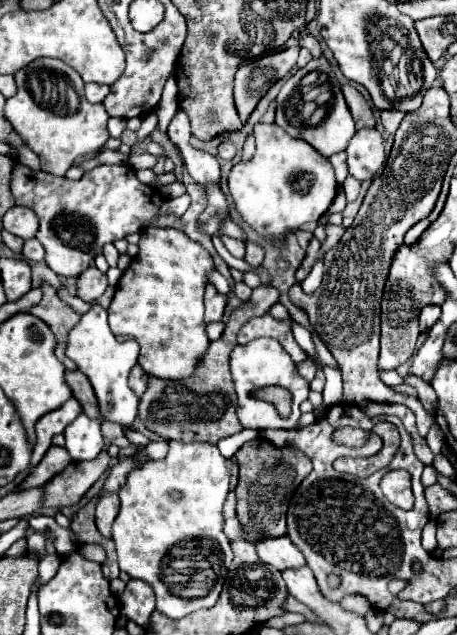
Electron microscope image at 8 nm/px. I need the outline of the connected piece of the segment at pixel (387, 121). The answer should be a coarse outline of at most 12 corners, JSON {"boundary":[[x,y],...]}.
{"boundary":[[398,110],[382,112],[382,126],[386,134],[394,134],[402,122]]}

